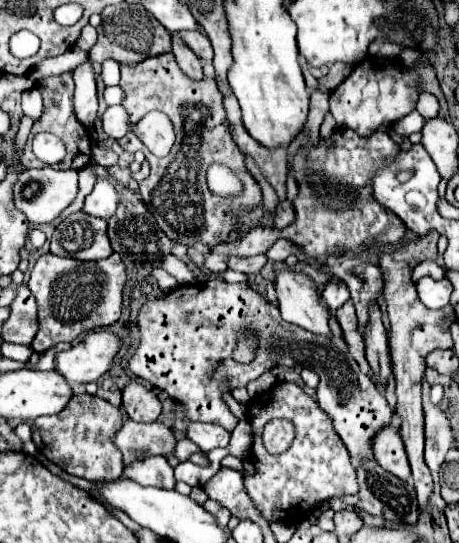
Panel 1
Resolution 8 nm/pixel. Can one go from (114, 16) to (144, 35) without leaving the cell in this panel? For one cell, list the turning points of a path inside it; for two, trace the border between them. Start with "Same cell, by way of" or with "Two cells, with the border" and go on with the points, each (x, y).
Same cell, by way of (129, 29)

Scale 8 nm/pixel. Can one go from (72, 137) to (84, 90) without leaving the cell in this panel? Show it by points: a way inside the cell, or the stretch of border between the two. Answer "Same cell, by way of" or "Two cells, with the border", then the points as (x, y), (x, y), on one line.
Two cells, with the border (72, 72), (74, 79), (74, 95), (72, 98), (74, 114), (77, 116), (78, 122), (81, 122), (86, 130), (90, 130)

